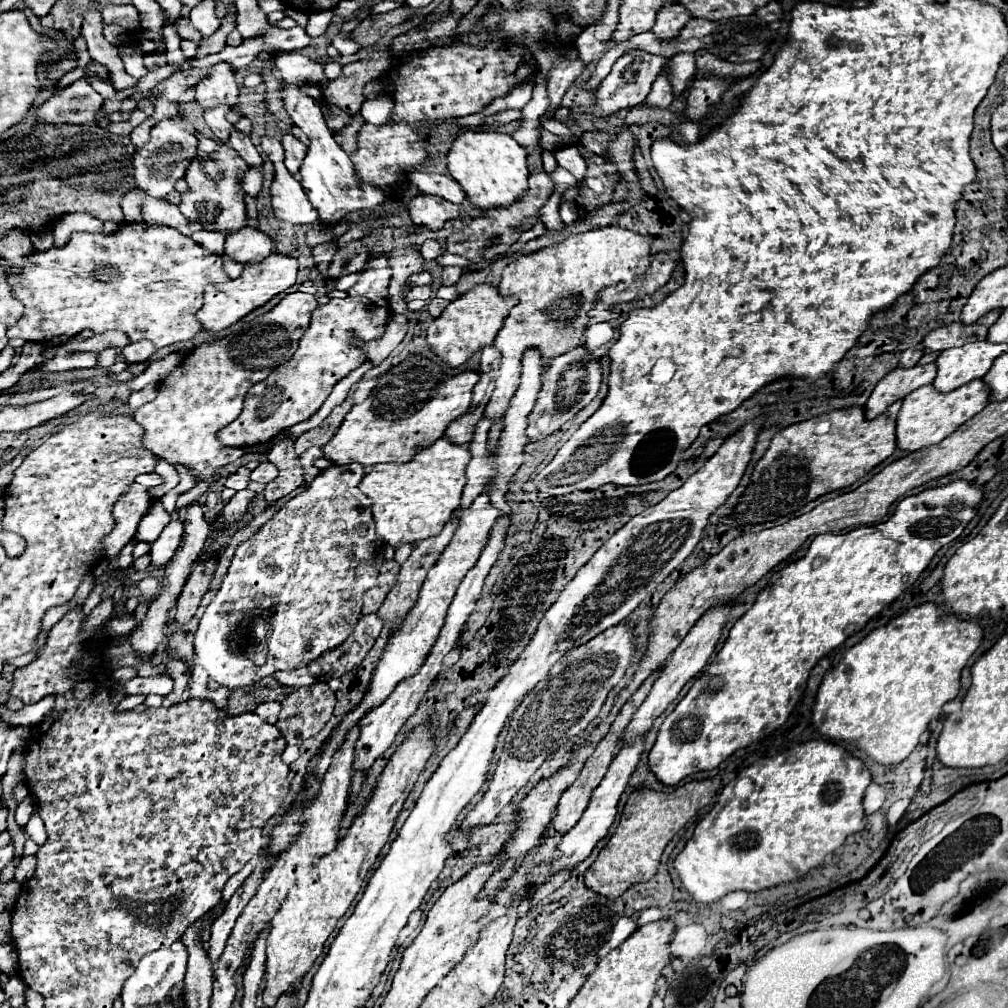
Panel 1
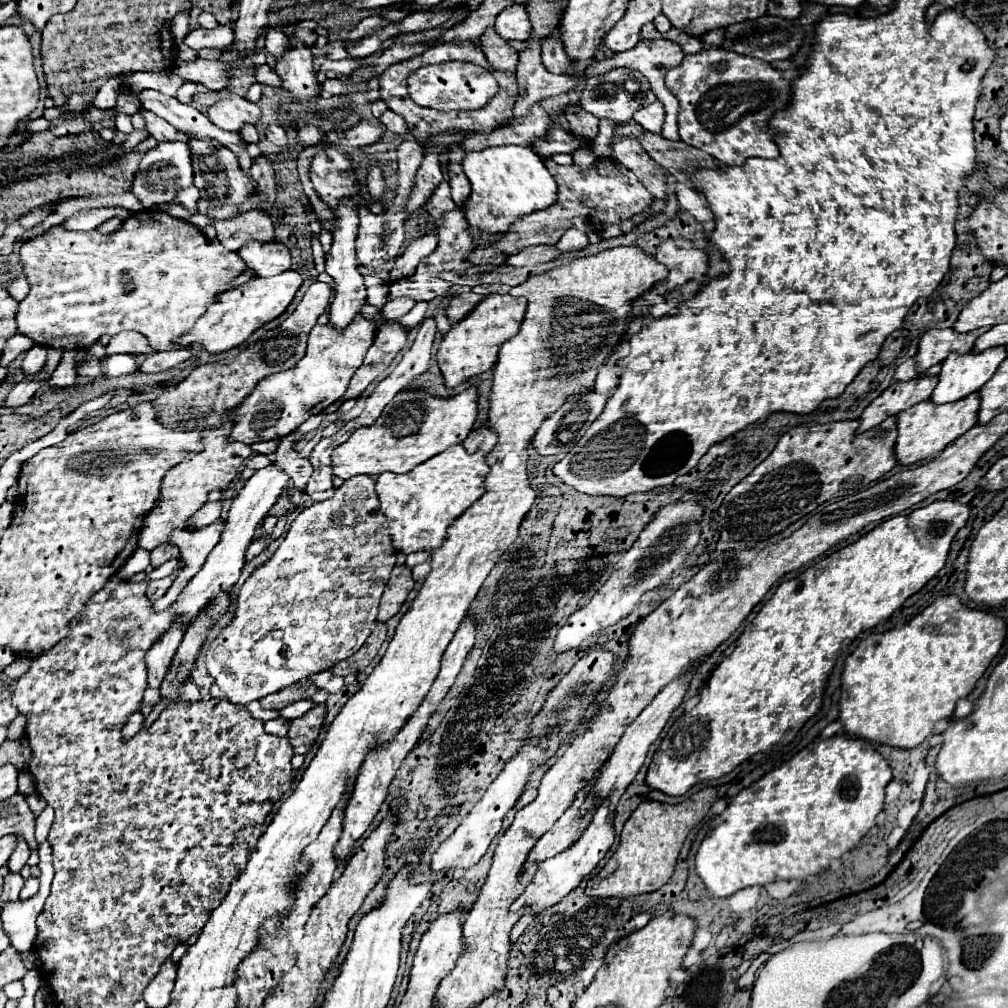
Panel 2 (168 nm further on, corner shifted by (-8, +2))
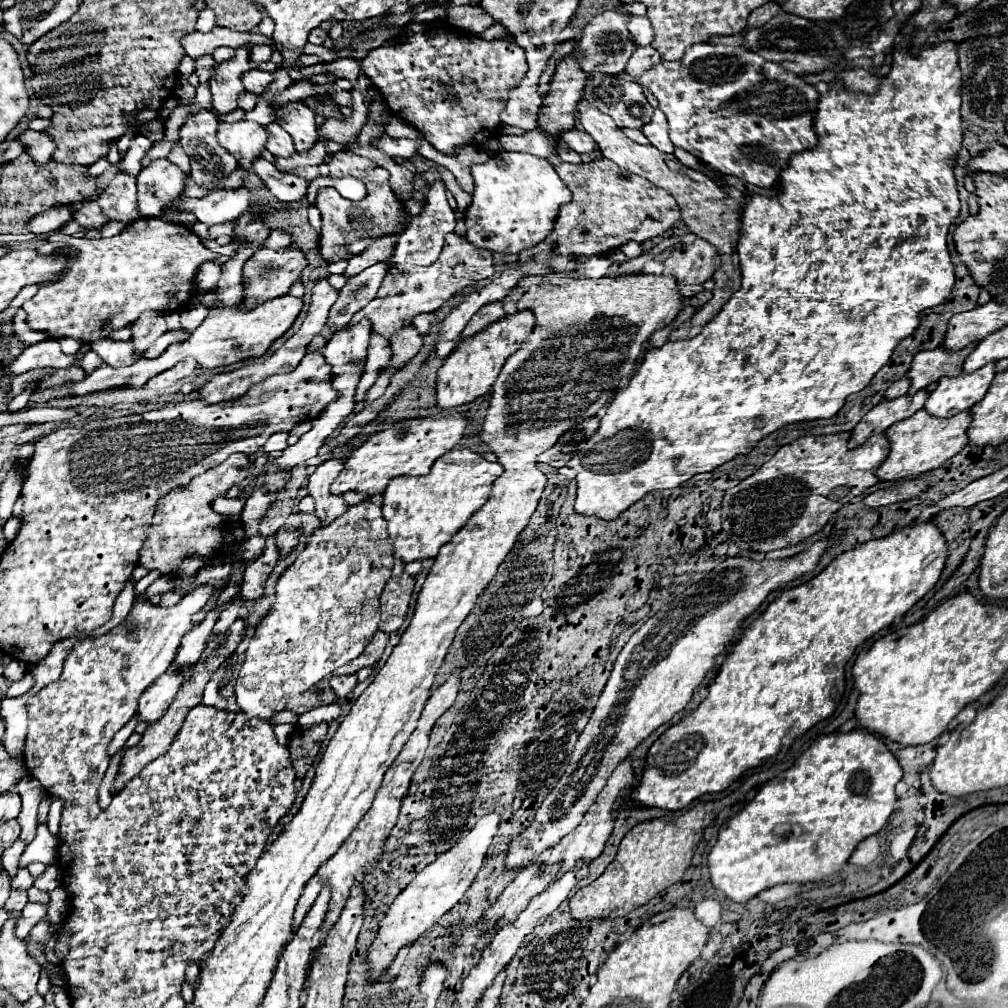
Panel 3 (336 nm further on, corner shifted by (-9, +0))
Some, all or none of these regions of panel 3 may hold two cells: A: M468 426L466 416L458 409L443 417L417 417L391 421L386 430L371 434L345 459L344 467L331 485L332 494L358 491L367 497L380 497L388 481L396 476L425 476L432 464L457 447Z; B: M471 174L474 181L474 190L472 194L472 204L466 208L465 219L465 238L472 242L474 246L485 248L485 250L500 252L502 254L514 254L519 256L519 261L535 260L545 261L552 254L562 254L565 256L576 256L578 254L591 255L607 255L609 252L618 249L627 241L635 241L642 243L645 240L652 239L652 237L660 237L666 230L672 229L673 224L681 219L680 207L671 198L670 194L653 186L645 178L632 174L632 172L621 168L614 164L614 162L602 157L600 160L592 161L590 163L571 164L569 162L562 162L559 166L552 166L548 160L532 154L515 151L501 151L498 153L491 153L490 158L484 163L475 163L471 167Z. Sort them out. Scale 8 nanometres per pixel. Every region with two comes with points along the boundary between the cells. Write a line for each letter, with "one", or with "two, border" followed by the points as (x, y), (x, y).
A: one
B: two, border (555, 168), (555, 172), (571, 194), (570, 200), (558, 209), (549, 234), (518, 254)

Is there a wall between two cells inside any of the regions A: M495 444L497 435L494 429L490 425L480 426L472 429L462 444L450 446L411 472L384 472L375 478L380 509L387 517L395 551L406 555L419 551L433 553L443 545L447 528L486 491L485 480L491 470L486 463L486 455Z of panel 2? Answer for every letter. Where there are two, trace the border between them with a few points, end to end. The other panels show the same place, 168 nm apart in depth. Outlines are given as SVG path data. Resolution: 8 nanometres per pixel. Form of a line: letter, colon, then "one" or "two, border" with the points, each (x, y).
A: two, border (462, 444), (470, 452), (482, 450), (486, 454)

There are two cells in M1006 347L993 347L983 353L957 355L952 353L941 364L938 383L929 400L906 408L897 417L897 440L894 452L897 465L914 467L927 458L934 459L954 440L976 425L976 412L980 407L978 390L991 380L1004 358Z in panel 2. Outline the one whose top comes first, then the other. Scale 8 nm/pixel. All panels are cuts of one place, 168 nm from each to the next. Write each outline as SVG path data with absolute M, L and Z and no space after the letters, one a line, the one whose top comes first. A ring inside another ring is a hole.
M1006 347L989 348L979 354L972 351L963 355L948 355L941 364L938 383L929 401L947 404L978 393L1006 357Z
M973 393L957 402L935 404L929 400L906 408L897 417L897 440L894 452L897 465L914 467L927 458L934 459L954 440L976 425L976 412L980 407L979 393Z

